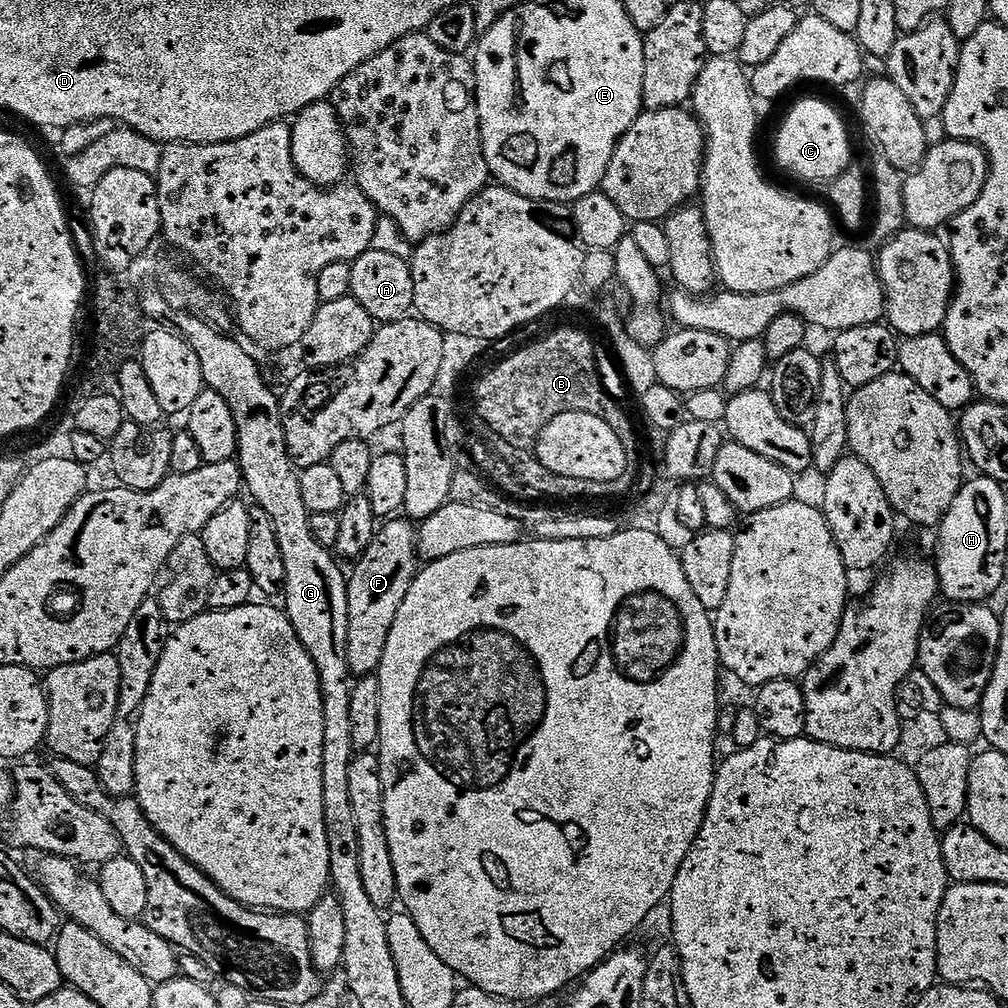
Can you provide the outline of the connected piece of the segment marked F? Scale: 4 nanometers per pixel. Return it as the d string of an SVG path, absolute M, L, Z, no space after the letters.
M404 518L381 523L372 544L355 561L356 569L347 577L348 671L353 677L370 676L380 671L390 626L394 626L394 618L398 618L398 609L406 602L406 594L418 571L416 533L417 529Z

